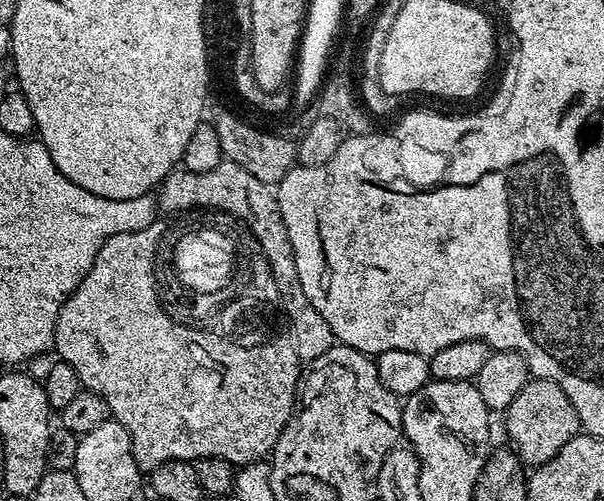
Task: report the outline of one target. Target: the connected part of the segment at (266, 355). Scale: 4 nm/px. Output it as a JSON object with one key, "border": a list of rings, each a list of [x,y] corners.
{"border":[[[162,220],[152,222],[149,228],[141,232],[121,232],[113,235],[97,252],[93,268],[89,268],[89,272],[77,284],[75,291],[63,301],[55,325],[54,353],[65,364],[69,364],[73,372],[77,372],[82,389],[92,390],[94,394],[101,396],[101,400],[105,400],[108,415],[121,423],[125,432],[129,432],[133,460],[137,460],[140,470],[144,472],[156,470],[169,460],[195,462],[201,458],[220,458],[236,468],[248,466],[251,462],[264,461],[274,450],[285,424],[291,418],[292,410],[297,405],[301,363],[291,344],[269,344],[261,348],[241,348],[235,342],[217,344],[209,336],[194,334],[191,330],[179,330],[179,326],[171,326],[171,322],[163,318],[159,306],[155,306],[155,290],[151,290],[151,270],[171,270],[171,266],[183,266],[183,270],[187,270],[187,266],[195,266],[195,262],[187,262],[187,258],[191,258],[191,254],[183,254],[183,246],[179,246],[179,254],[175,254],[175,234],[165,232]]]}

